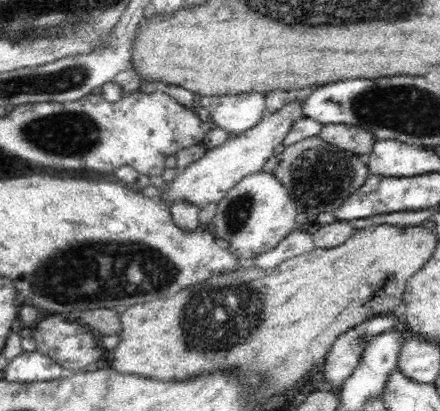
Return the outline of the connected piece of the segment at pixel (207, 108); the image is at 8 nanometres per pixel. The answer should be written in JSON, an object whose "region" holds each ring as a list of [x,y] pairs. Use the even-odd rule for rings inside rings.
{"region":[[[256,91],[200,98],[200,112],[217,128],[240,135],[266,115],[265,96]]]}

